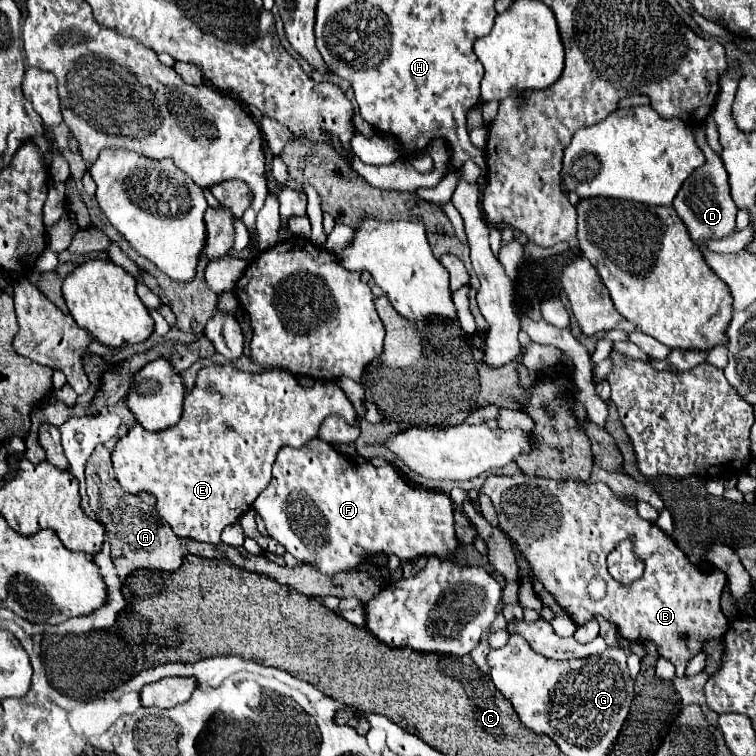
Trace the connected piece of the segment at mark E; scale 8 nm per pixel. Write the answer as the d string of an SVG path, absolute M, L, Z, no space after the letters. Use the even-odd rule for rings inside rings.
M210 364L198 372L194 388L186 394L186 410L174 428L146 432L136 424L126 436L118 438L116 448L112 450L114 476L128 494L154 494L158 514L178 536L218 544L224 526L238 522L270 482L270 468L278 450L284 446L302 448L310 438L318 436L322 420L330 414L340 414L350 424L356 420L354 406L334 380L316 380L312 388L302 388L294 374L280 368L252 374L234 368L232 364ZM208 382L214 384L214 392L206 390Z

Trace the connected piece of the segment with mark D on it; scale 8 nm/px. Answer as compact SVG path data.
M702 126L692 128L698 146L702 148L706 162L702 168L696 168L690 178L684 180L682 188L678 190L678 196L674 198L674 210L678 212L678 216L682 218L682 222L686 224L690 236L694 242L700 242L702 238L724 238L730 236L734 232L734 218L736 218L736 204L730 196L730 186L728 186L728 176L726 176L726 168L720 160L720 156L716 152L712 152L712 148L706 144L706 134Z

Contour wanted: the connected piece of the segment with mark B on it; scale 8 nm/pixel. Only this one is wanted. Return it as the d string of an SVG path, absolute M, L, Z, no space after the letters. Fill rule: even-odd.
M512 474L488 476L482 492L490 496L496 516L498 528L510 536L520 556L530 566L530 578L542 582L544 590L554 598L554 602L574 620L574 624L582 626L590 618L598 614L608 622L616 624L622 638L630 642L652 642L660 654L674 664L676 676L682 678L688 662L702 650L702 646L712 638L722 638L726 628L730 626L726 616L720 610L720 596L726 586L726 574L714 570L714 574L700 572L686 554L672 542L672 538L662 532L654 522L642 520L636 512L636 506L630 506L622 498L618 498L604 482L584 484L578 480L544 480L540 476L528 474ZM622 540L632 540L632 548L638 560L644 564L644 574L632 584L622 584L608 574L606 556L612 552L616 544Z

